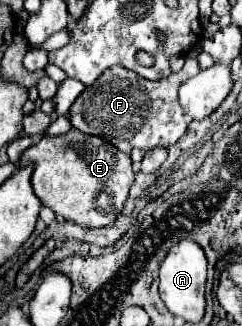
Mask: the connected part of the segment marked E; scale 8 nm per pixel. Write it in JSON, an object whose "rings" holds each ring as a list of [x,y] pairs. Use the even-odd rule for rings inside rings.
{"rings":[[[71,129],[65,135],[43,135],[19,159],[21,167],[33,165],[31,185],[41,203],[55,215],[87,229],[113,225],[127,199],[131,157],[109,141]]]}

